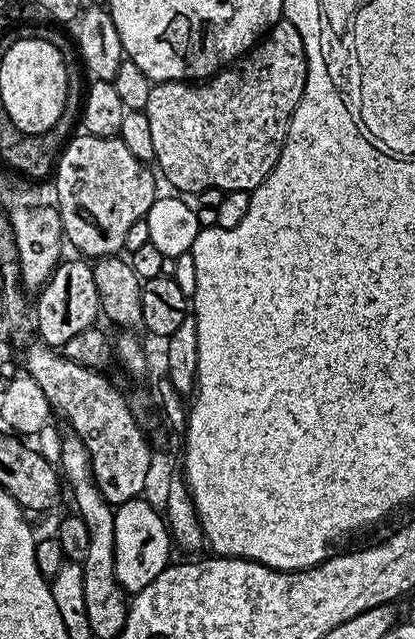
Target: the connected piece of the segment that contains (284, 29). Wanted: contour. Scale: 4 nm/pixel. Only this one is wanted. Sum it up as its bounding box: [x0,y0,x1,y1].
[144,20,308,196]

